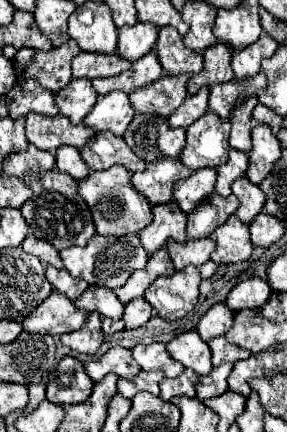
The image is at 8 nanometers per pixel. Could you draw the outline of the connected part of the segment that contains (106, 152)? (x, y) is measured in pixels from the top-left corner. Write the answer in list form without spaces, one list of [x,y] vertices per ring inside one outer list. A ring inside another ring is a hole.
[[[110,132],[94,134],[88,144],[80,148],[80,154],[90,170],[106,170],[114,164],[124,166],[128,172],[144,172],[146,168],[146,162],[124,144],[124,138]]]

